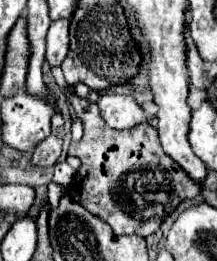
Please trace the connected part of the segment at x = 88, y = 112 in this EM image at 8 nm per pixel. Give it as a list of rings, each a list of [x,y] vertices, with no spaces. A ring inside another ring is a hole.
[[[70,86],[64,88],[64,94],[76,110],[76,116],[84,122],[82,140],[72,142],[68,148],[68,156],[76,156],[82,162],[70,186],[70,198],[108,222],[114,234],[138,234],[146,238],[160,228],[164,218],[182,200],[200,194],[200,186],[164,154],[156,128],[142,124],[132,130],[112,130],[102,120],[96,104],[78,98]]]

